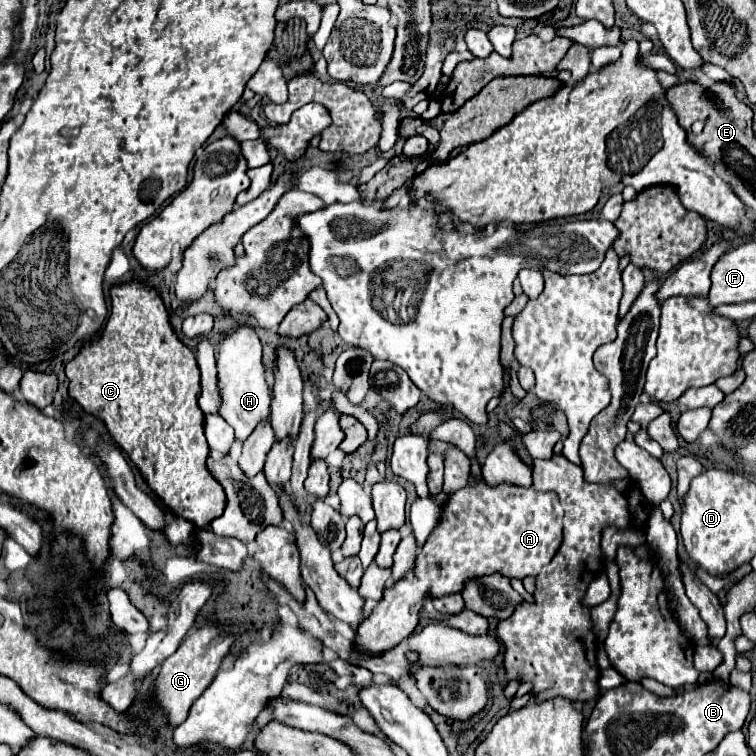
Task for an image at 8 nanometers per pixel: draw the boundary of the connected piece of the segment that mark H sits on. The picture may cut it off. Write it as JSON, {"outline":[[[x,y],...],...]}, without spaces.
{"outline":[[[240,323],[232,333],[228,333],[218,343],[216,367],[218,367],[218,391],[222,399],[218,415],[234,427],[236,439],[244,441],[252,433],[252,429],[256,429],[256,425],[264,421],[264,417],[268,417],[270,413],[270,387],[264,377],[262,345],[254,327]]]}

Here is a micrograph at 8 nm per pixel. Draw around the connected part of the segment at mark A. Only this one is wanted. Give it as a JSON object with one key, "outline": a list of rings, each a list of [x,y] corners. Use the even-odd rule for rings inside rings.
{"outline":[[[470,479],[466,487],[448,495],[446,503],[442,505],[442,517],[438,525],[434,527],[426,543],[416,553],[412,575],[406,575],[394,585],[386,587],[382,601],[374,607],[370,617],[362,621],[362,625],[356,631],[356,647],[368,649],[368,653],[382,653],[386,649],[392,649],[402,639],[412,635],[420,619],[418,613],[424,607],[426,599],[432,597],[436,599],[450,593],[462,593],[464,585],[470,579],[478,579],[494,573],[500,573],[508,579],[536,577],[540,569],[552,561],[558,547],[562,545],[562,517],[564,517],[564,509],[554,491],[544,493],[544,491],[536,491],[534,487],[518,487],[512,483],[488,485],[484,479],[480,481]]]}

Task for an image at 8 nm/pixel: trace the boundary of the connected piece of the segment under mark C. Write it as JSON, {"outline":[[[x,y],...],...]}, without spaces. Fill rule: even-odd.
{"outline":[[[136,279],[116,283],[112,285],[110,299],[112,313],[102,333],[94,341],[84,343],[80,353],[66,365],[70,397],[78,401],[84,411],[100,417],[106,423],[114,443],[128,453],[146,483],[172,513],[188,519],[194,525],[210,525],[210,521],[220,517],[224,511],[224,491],[206,469],[208,443],[202,425],[204,413],[198,407],[200,371],[194,351],[178,339],[170,325],[168,309],[154,287],[146,289],[146,285],[140,285]]]}

